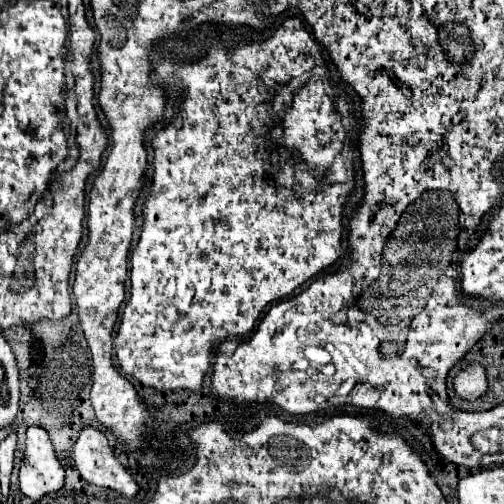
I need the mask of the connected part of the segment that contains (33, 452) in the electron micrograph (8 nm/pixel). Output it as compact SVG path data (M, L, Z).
M28 428L24 464L20 466L20 492L32 500L58 492L64 486L64 468L54 454L44 428Z

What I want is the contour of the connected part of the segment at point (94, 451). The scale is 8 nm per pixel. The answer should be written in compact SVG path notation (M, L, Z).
M84 428L80 438L74 444L72 458L80 476L96 486L112 488L124 496L134 496L138 484L132 474L116 460L114 452L108 446L104 432L96 428Z

